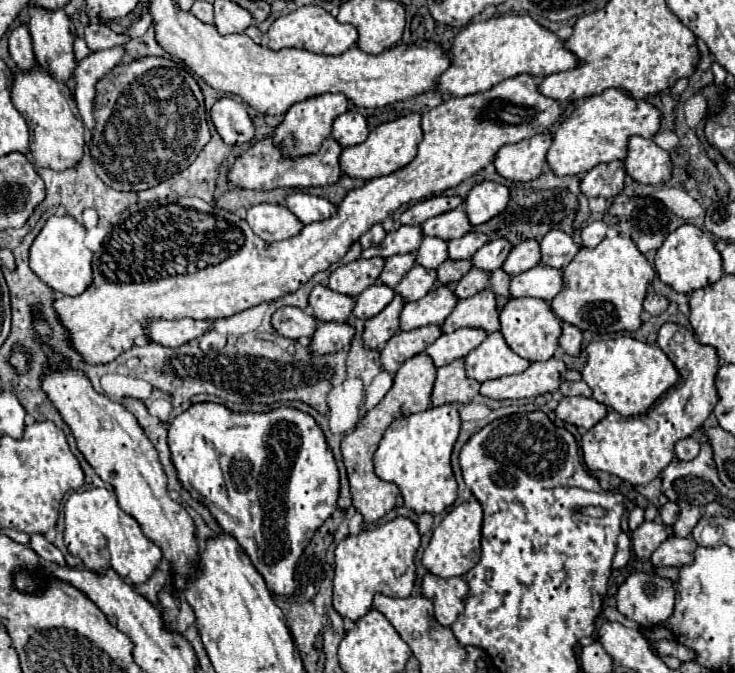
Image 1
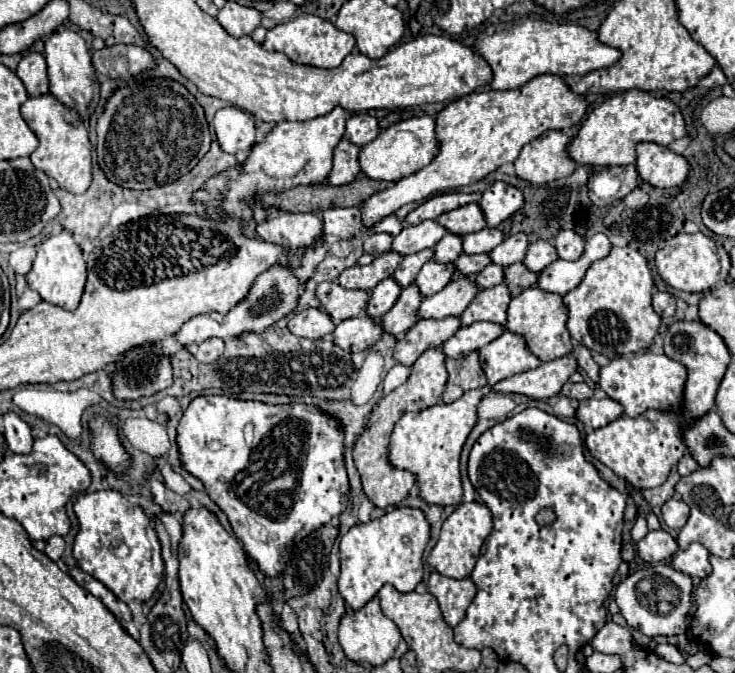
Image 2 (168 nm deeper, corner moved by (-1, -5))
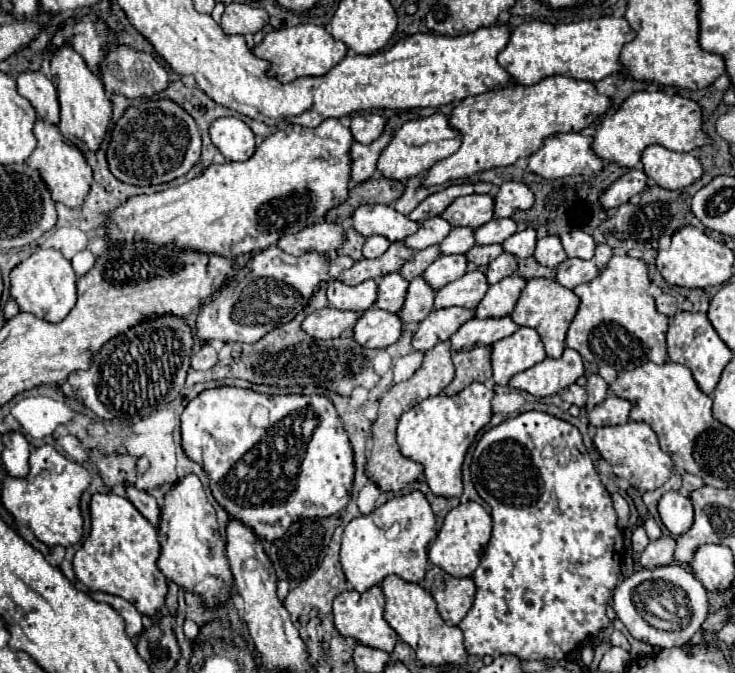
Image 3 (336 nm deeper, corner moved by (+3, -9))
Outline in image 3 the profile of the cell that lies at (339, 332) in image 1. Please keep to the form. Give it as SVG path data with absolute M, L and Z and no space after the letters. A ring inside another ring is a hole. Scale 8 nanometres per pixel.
M377 307L367 309L353 329L353 339L371 349L381 349L393 345L401 337L401 319L397 313L389 313Z

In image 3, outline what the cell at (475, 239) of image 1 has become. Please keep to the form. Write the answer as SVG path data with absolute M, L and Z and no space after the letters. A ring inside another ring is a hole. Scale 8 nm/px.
M491 219L475 231L475 245L493 245L503 243L515 233L517 225L513 219Z

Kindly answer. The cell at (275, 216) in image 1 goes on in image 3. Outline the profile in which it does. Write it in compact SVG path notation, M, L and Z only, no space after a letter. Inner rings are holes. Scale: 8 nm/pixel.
M317 223L301 229L299 233L283 235L277 243L289 255L303 255L309 251L329 253L335 251L343 241L343 231L335 223Z

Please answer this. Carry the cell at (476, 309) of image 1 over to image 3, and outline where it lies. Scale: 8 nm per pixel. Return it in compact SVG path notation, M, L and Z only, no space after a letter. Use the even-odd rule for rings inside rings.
M511 275L511 277L505 277L503 281L491 285L485 293L485 297L481 299L481 303L475 307L475 317L477 319L501 319L501 317L507 317L517 299L519 299L519 293L521 289L527 285L525 279L517 277L517 275Z

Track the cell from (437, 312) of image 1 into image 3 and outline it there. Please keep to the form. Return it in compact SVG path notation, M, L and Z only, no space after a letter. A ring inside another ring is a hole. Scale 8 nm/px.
M479 269L469 271L463 277L447 283L443 289L437 291L435 309L447 309L455 305L465 309L475 309L487 289L489 285L487 285L485 273L481 273Z

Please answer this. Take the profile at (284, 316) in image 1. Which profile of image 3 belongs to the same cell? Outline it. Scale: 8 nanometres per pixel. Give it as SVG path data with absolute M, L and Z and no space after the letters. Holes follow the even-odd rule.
M325 307L307 315L301 323L301 329L313 339L333 339L339 337L343 331L349 331L357 319L359 313Z

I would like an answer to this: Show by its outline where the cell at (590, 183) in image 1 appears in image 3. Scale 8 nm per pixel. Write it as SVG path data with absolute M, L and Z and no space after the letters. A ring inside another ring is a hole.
M631 169L601 193L599 203L605 209L619 207L627 203L633 195L639 195L645 187L647 187L647 175L641 169Z

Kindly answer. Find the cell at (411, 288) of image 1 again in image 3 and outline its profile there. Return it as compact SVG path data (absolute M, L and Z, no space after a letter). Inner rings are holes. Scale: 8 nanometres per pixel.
M439 255L423 273L423 279L427 285L431 285L433 291L439 291L447 283L459 279L467 271L467 259L465 255Z

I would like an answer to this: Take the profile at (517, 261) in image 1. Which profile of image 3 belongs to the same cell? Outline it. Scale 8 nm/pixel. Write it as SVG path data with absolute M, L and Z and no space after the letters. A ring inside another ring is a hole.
M545 235L545 237L541 237L537 241L533 257L535 257L535 261L539 261L539 265L551 267L551 269L555 269L559 263L563 263L567 259L567 255L565 255L557 235Z

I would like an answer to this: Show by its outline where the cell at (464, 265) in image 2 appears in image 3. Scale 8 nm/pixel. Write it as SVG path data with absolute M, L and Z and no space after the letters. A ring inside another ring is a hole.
M483 245L483 247L473 247L473 249L469 249L467 251L467 261L469 263L473 263L475 267L485 267L485 265L489 265L493 259L497 259L499 255L503 253L503 249L501 249L501 245Z

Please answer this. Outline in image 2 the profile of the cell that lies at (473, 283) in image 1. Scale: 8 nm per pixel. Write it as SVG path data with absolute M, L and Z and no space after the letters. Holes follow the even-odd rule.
M489 263L481 273L475 275L475 283L479 285L479 289L487 289L487 287L495 287L499 283L505 281L505 269L497 263Z

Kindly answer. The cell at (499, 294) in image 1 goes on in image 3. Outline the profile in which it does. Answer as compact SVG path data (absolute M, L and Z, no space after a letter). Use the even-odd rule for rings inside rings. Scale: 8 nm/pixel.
M527 257L527 259L519 259L519 265L517 265L517 275L531 281L535 277L543 277L543 279L551 279L555 275L555 269L549 269L549 267L543 267L539 265L533 257Z

